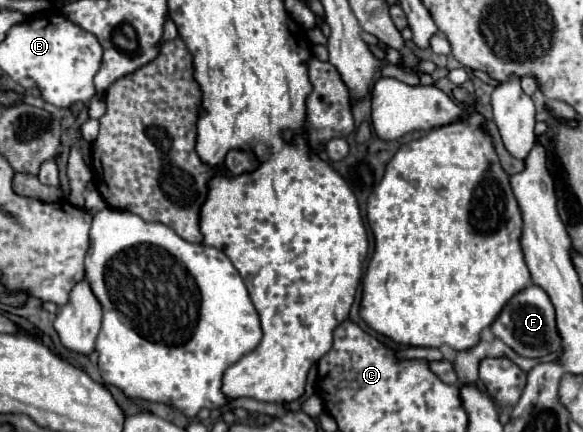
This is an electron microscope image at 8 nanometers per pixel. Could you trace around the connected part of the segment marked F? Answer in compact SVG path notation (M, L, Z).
M531 285L519 291L503 307L501 315L491 325L491 331L495 337L499 337L505 345L509 345L521 357L545 357L547 353L555 353L561 347L561 335L557 333L553 303L549 295L537 285Z

